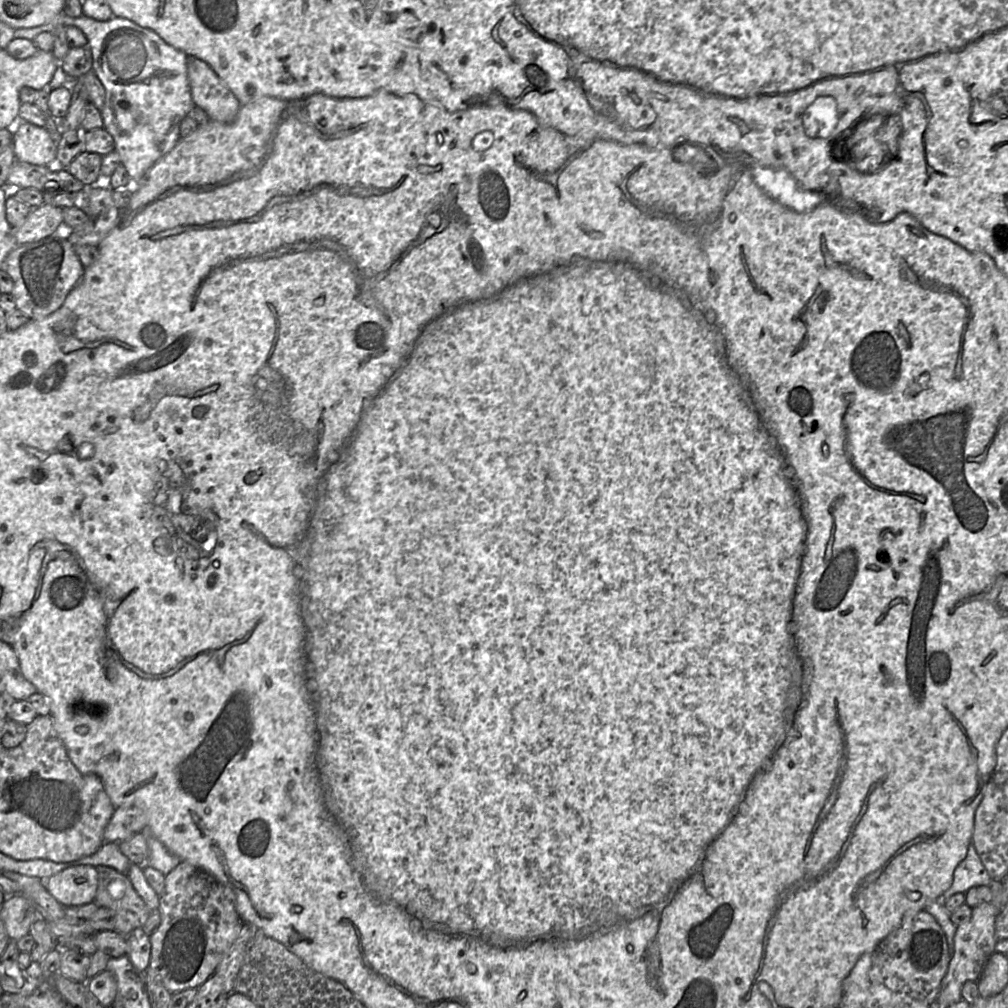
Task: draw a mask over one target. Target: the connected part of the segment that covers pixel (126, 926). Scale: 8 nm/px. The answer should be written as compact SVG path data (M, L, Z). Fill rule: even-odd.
M103 865L96 866L96 869L98 872L98 888L94 902L98 906L110 908L115 912L114 931L127 938L132 931L145 925L152 910L136 892L125 873Z

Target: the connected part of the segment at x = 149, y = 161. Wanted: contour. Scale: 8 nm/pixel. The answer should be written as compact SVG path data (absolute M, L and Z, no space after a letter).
M61 13L41 26L15 29L14 38L32 41L38 34L51 32L59 25L76 26L87 38L92 52L92 71L105 88L105 102L101 111L103 128L114 139L114 151L120 155L122 164L132 177L132 187L139 186L151 167L179 141L181 121L194 107L187 73L187 55L166 43L151 29L114 15L109 20L99 21L85 15L74 18Z

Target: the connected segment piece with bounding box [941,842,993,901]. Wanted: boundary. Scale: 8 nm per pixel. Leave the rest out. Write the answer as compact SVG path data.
M971 842L963 859L956 866L951 885L942 894L941 901L949 899L956 893L966 893L972 887L990 886L992 881L993 879L990 878L975 846Z

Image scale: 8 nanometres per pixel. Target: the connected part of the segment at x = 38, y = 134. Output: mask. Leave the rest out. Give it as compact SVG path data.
M17 121L13 126L13 150L16 161L55 166L57 143L45 127Z

